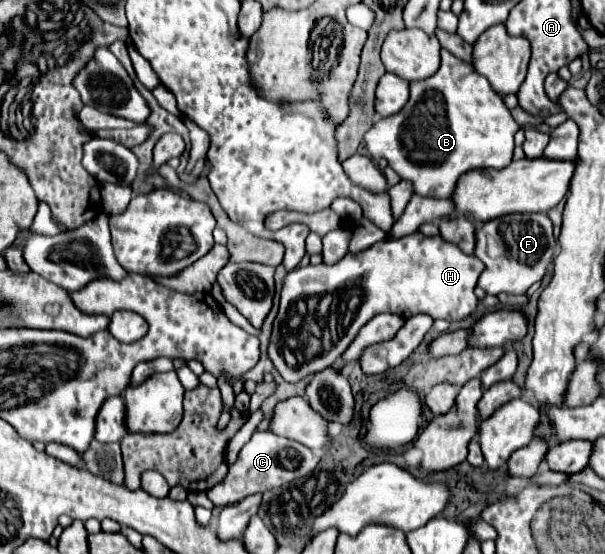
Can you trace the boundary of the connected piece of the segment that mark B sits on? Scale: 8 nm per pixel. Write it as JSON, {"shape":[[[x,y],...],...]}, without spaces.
{"shape":[[[442,51],[442,65],[440,69],[424,79],[410,83],[410,99],[392,117],[380,119],[366,135],[366,147],[372,157],[384,157],[388,165],[402,177],[414,183],[414,191],[422,197],[436,197],[444,199],[450,197],[458,177],[472,169],[504,169],[512,161],[514,151],[514,135],[520,127],[512,119],[510,111],[506,109],[502,97],[498,97],[490,83],[474,71],[474,67],[450,51]]]}

